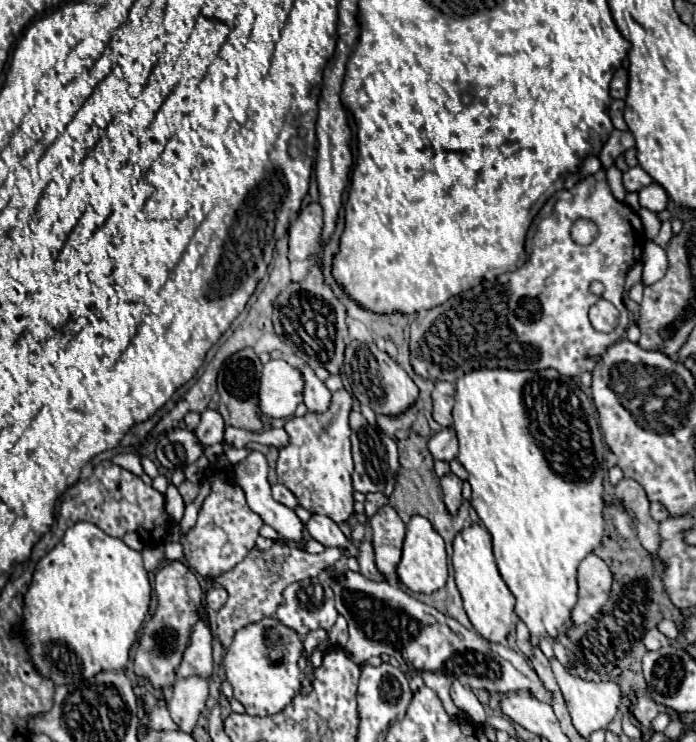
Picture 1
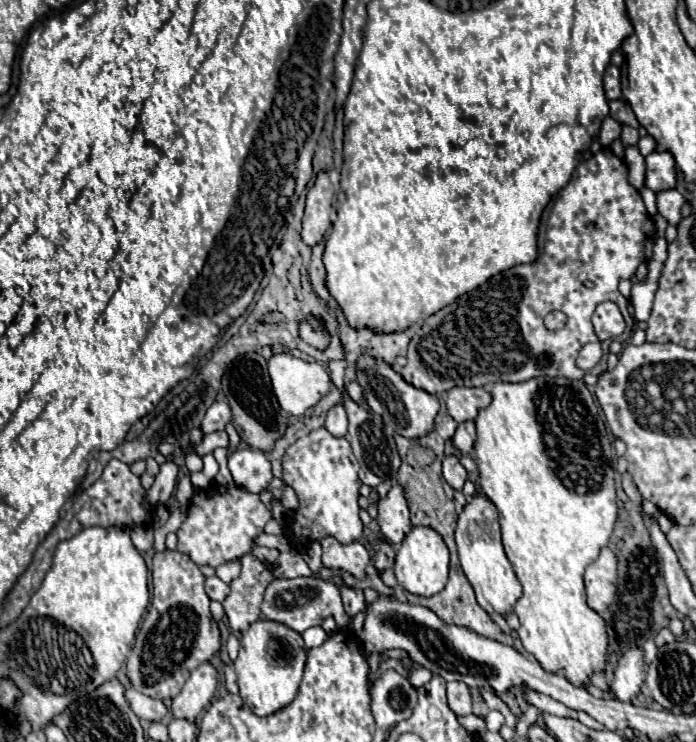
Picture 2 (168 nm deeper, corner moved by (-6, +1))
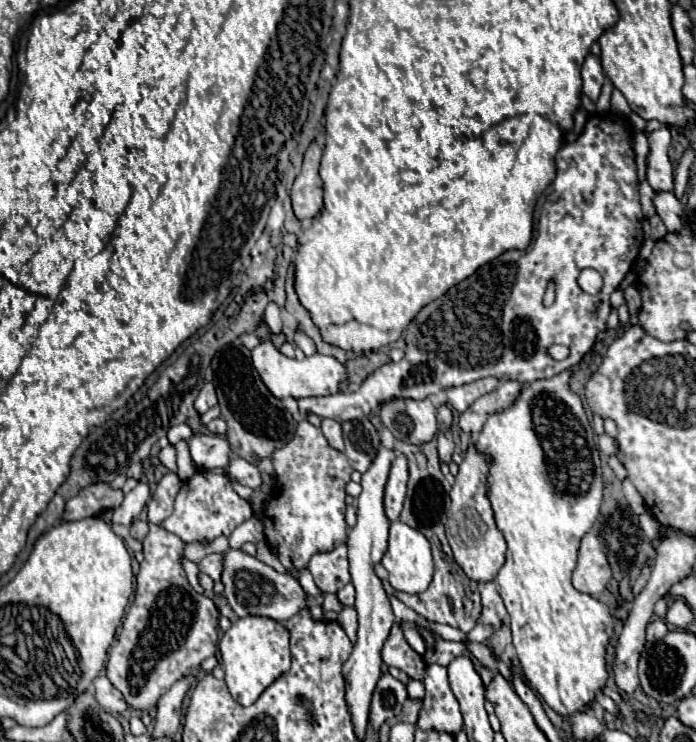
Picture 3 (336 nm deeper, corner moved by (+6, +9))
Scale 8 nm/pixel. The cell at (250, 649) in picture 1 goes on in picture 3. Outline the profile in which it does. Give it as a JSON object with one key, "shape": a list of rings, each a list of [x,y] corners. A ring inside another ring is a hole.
{"shape":[[[250,615],[234,621],[232,627],[222,635],[218,647],[230,695],[244,707],[252,705],[274,679],[290,669],[288,629],[268,617]]]}

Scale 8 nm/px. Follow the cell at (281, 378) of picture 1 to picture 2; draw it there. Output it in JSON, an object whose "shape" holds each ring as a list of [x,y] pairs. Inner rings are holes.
{"shape":[[[286,353],[274,355],[268,361],[268,371],[270,371],[272,389],[274,389],[274,395],[280,403],[280,409],[290,415],[296,415],[296,417],[302,417],[306,413],[306,409],[314,407],[332,387],[330,375],[324,371],[324,367],[320,363],[306,363],[302,359],[290,357]]]}

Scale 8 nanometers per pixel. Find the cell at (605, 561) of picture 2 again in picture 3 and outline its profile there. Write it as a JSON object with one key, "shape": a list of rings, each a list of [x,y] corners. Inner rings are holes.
{"shape":[[[586,533],[580,541],[578,563],[572,575],[572,583],[578,591],[588,595],[600,595],[612,577],[610,563],[594,533]]]}

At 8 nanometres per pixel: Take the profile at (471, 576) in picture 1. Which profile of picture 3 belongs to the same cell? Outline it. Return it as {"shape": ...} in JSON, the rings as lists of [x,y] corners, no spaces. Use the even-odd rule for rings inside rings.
{"shape":[[[472,445],[464,451],[464,459],[460,463],[456,483],[450,491],[450,499],[452,505],[448,511],[446,537],[454,551],[456,563],[470,579],[480,583],[492,581],[504,565],[506,543],[504,535],[500,535],[500,529],[496,527],[492,505],[488,499],[488,459],[484,459],[484,455],[480,455],[480,451],[476,451],[476,447]]]}

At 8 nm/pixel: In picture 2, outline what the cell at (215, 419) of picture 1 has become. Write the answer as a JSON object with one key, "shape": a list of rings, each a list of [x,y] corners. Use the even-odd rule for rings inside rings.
{"shape":[[[216,401],[208,411],[206,411],[206,417],[200,425],[202,433],[212,433],[212,431],[222,431],[232,419],[232,413],[230,413],[230,407],[228,403],[224,401]]]}

